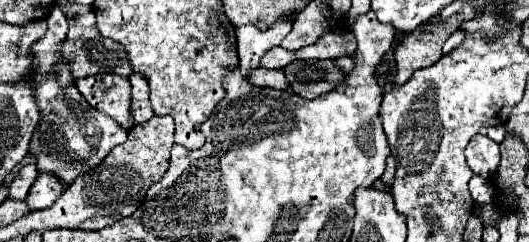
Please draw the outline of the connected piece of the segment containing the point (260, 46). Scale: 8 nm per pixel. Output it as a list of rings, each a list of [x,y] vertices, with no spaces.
[[[279,20],[265,32],[257,32],[257,26],[247,24],[237,28],[237,48],[239,48],[239,70],[245,80],[249,80],[249,70],[259,68],[261,56],[273,46],[279,46],[281,40],[289,34],[293,20]]]

